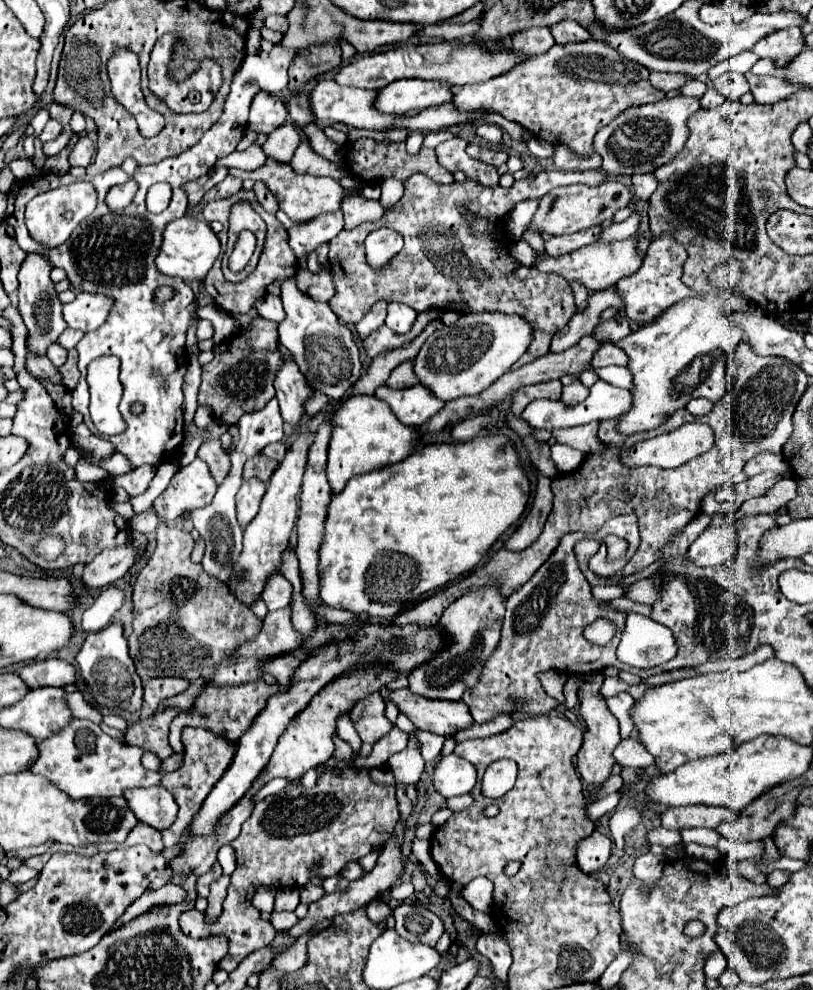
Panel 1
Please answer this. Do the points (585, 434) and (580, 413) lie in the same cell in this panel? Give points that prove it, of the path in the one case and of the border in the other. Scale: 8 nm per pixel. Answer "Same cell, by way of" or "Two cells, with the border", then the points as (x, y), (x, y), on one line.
Two cells, with the border (552, 432), (554, 429), (577, 427), (580, 425), (590, 423), (592, 421), (597, 421), (600, 423)

